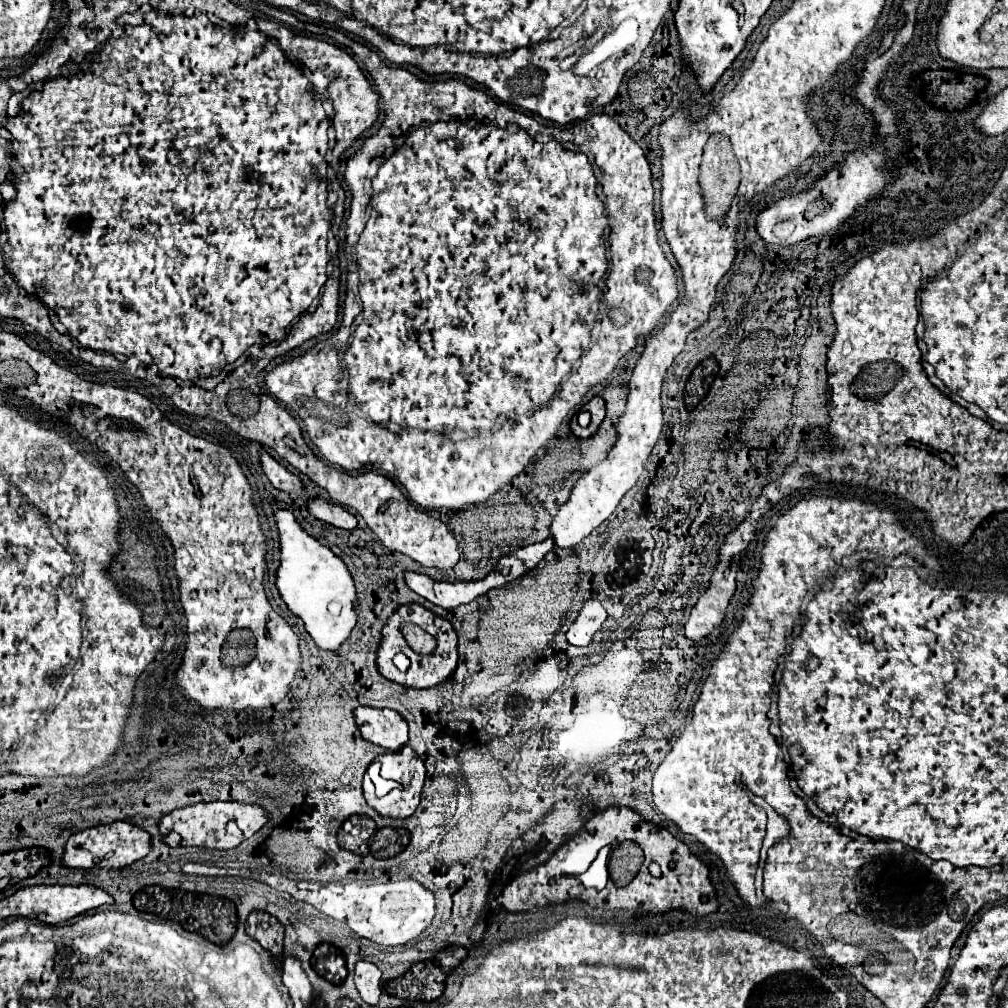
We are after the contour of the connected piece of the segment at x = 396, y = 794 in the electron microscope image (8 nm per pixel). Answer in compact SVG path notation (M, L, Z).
M363 784L363 796L371 808L375 808L381 816L387 818L407 818L411 816L419 806L419 794L421 790L393 790L387 796L379 798L373 792L373 786Z

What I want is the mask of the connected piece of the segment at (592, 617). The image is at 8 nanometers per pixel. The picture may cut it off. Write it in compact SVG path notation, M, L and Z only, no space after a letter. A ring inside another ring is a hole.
M594 598L585 601L577 620L567 630L567 642L573 646L587 646L591 642L593 634L605 622L605 618L607 618L607 612L601 602Z

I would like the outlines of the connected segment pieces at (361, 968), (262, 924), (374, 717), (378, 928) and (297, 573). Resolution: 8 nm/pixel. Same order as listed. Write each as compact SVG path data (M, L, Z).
M357 962L355 966L355 986L361 994L361 998L375 1006L379 1002L379 996L381 996L381 972L375 964L371 962Z
M253 912L247 920L247 934L257 940L275 960L281 964L283 956L283 926L279 920L267 912Z
M359 706L353 714L363 740L391 752L407 744L407 724L395 710Z
M255 870L253 878L269 884L275 890L287 892L297 900L303 900L315 906L319 912L345 922L357 936L383 944L383 946L413 947L415 938L431 924L431 918L435 916L435 896L429 890L425 890L417 880L399 880L399 882L387 882L387 884L345 884L345 886L323 884L323 886L317 886L317 890L299 890L295 880L289 880L277 874Z
M289 510L273 512L279 542L281 542L281 562L277 568L275 586L287 608L303 620L305 630L313 642L323 650L337 650L351 634L357 622L357 594L353 578L343 564L327 546L311 538L295 520Z

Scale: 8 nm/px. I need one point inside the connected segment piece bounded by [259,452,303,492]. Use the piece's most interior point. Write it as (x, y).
(279, 476)

